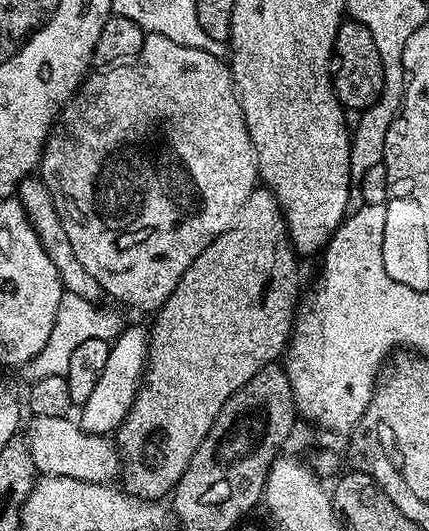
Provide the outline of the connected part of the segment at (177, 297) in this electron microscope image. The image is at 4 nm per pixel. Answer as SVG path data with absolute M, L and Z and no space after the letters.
M259 185L254 188L248 201L244 201L244 205L240 205L240 213L236 213L230 228L217 235L204 249L204 253L200 253L200 257L196 257L196 261L192 261L192 265L188 265L184 277L180 277L174 292L162 302L161 307L157 308L156 314L153 316L153 318L155 317L154 324L149 324L148 327L150 348L146 354L146 369L142 372L142 384L138 386L138 392L132 401L132 409L128 409L128 417L124 417L124 421L116 432L116 443L120 448L120 471L124 479L126 475L124 487L131 495L139 495L141 499L165 500L165 495L167 498L177 487L184 469L188 469L188 461L192 461L192 453L196 453L196 449L200 449L200 441L204 441L204 437L208 437L208 433L212 429L216 417L224 409L228 397L232 397L232 393L236 393L236 389L243 387L249 379L256 377L256 373L260 373L260 369L271 366L275 361L283 358L294 329L294 317L300 302L298 262L300 259L294 246L290 243L290 235L286 231L286 216L278 207L277 197L269 187Z

